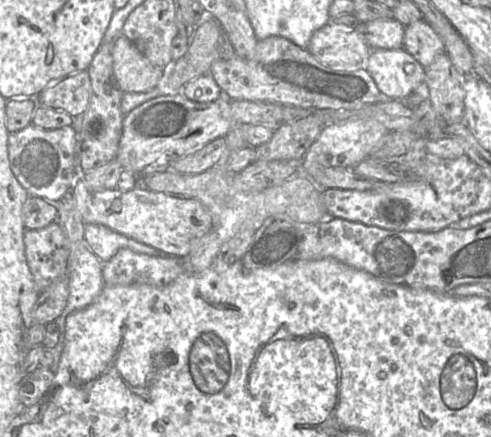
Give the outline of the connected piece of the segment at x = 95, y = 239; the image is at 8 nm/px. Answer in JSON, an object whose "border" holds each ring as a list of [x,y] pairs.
{"border":[[[86,224],[84,238],[92,252],[104,263],[109,261],[122,248],[129,248],[135,252],[148,255],[160,255],[157,249],[120,234],[102,224]]]}

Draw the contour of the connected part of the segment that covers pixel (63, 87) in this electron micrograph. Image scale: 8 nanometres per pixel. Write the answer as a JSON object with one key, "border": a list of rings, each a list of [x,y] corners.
{"border":[[[87,70],[70,75],[50,85],[39,98],[44,107],[68,113],[73,118],[88,108],[91,81]]]}

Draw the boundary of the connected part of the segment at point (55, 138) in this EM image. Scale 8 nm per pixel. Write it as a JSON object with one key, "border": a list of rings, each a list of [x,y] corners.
{"border":[[[34,124],[9,133],[8,156],[11,170],[29,196],[49,202],[61,201],[79,177],[77,133],[72,126],[44,129]]]}

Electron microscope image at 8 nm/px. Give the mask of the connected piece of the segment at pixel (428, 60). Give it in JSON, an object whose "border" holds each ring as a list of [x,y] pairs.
{"border":[[[424,20],[405,26],[403,49],[423,67],[429,66],[438,55],[445,53],[441,38]]]}

